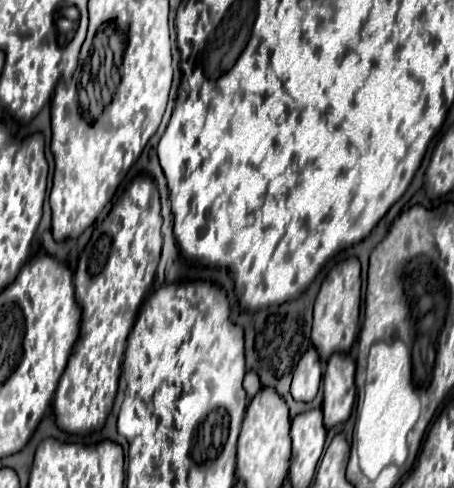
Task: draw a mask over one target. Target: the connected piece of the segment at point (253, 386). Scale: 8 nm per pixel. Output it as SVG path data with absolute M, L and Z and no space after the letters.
M248 371L246 373L246 377L244 377L244 389L246 389L246 393L248 393L248 397L252 399L258 391L260 391L260 379L258 379L258 375L254 373L254 371Z

